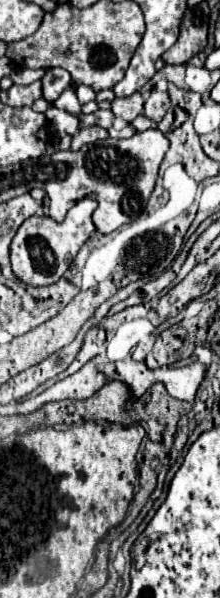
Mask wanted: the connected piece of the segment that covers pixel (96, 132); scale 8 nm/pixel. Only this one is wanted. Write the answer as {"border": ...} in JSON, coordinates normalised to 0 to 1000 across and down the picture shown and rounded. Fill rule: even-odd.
{"border":[[[377,212],[377,216],[359,216],[359,222],[332,229],[332,236],[323,236],[323,253],[359,253],[386,239],[432,239],[441,232],[486,232],[495,226],[486,226],[486,216],[468,216],[468,212]]]}

